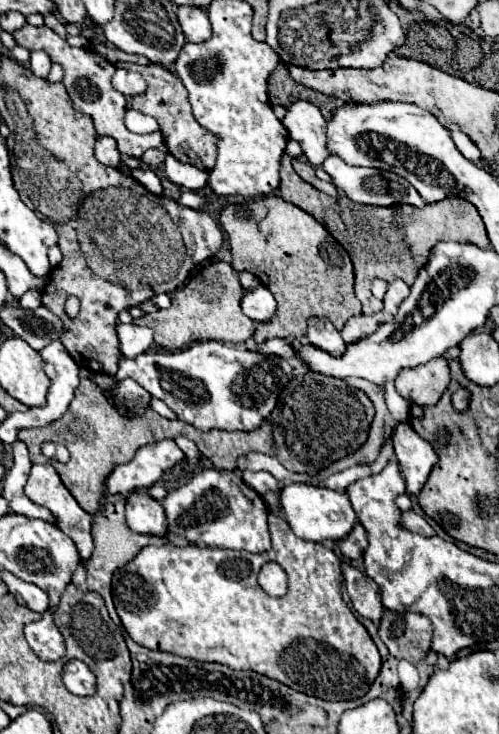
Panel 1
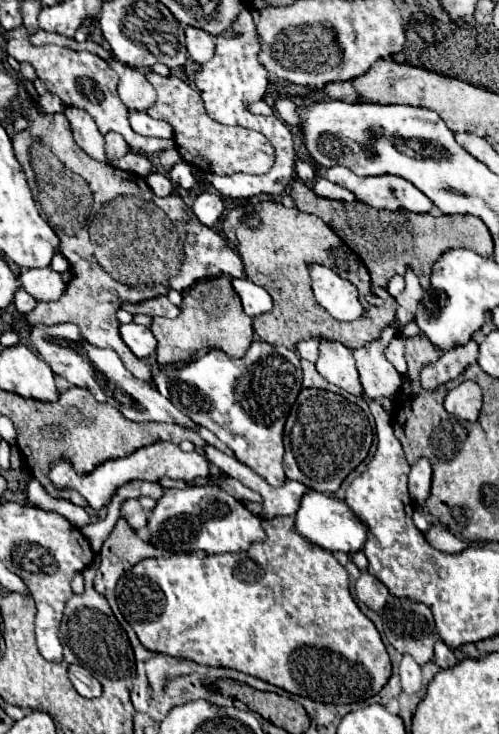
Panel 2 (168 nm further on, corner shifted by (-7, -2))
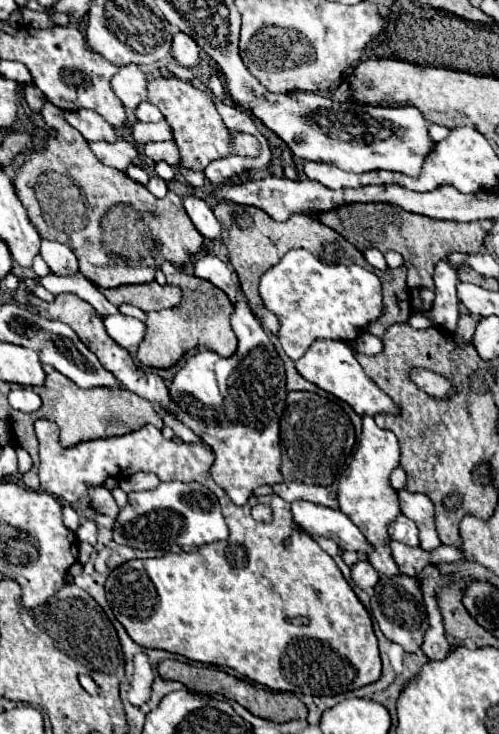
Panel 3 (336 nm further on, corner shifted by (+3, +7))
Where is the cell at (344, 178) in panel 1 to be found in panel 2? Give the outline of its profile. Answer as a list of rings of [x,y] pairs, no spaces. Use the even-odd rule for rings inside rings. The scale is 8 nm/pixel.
[[[330,167],[328,173],[326,173],[326,179],[334,181],[336,185],[342,185],[344,189],[352,191],[362,203],[366,203],[370,207],[376,207],[376,209],[392,209],[392,211],[396,211],[396,209],[408,209],[412,213],[428,213],[428,211],[434,209],[434,203],[420,189],[416,189],[412,183],[408,183],[406,179],[396,177],[396,175],[358,177],[358,175],[354,175],[346,167]]]

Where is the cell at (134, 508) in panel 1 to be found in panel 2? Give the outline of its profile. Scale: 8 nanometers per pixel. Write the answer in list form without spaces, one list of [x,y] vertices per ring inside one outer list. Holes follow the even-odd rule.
[[[126,499],[122,505],[120,505],[120,515],[128,521],[128,525],[132,529],[140,529],[146,525],[148,521],[148,515],[142,511],[138,499]]]

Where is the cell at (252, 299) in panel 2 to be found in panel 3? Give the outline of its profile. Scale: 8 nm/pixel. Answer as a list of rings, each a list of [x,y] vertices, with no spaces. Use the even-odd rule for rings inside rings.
[[[208,254],[196,258],[194,264],[192,264],[192,272],[196,276],[216,284],[220,290],[224,290],[232,302],[236,302],[240,298],[240,288],[238,288],[238,282],[236,282],[236,272],[232,270],[232,266],[224,264],[220,258],[208,256]]]

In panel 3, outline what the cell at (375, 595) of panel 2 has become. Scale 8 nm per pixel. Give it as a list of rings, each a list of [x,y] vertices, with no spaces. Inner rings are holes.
[[[360,560],[352,566],[352,580],[358,588],[368,590],[378,582],[378,572],[366,560]]]

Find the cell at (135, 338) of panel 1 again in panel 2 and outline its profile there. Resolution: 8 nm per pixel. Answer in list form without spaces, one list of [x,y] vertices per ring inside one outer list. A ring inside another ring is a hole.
[[[136,323],[120,325],[120,337],[130,347],[130,351],[140,359],[150,357],[156,351],[156,339],[152,331],[144,325],[136,325]]]

